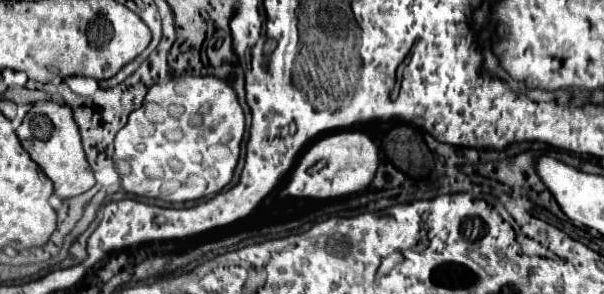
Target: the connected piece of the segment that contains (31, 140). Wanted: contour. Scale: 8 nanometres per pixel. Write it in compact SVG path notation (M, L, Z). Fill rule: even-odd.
M53 101L37 103L25 115L21 127L17 129L19 141L23 149L31 155L31 159L45 171L45 175L53 181L55 195L61 199L69 199L89 191L95 185L93 171L85 159L85 151L81 147L79 127L73 121L73 113L67 105L59 105Z

